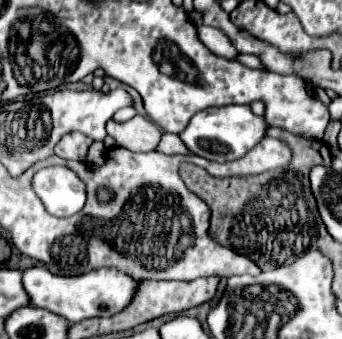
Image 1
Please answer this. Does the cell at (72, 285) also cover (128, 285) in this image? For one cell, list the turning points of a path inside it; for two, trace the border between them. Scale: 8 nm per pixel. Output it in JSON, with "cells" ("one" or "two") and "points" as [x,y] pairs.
{"cells":"one","points":[[100,282]]}

